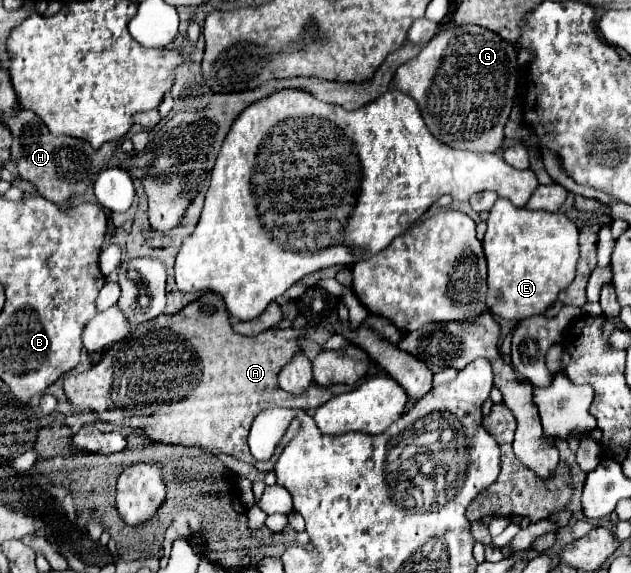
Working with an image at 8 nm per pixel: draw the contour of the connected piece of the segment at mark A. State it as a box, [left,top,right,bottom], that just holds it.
[64,292,332,472]

